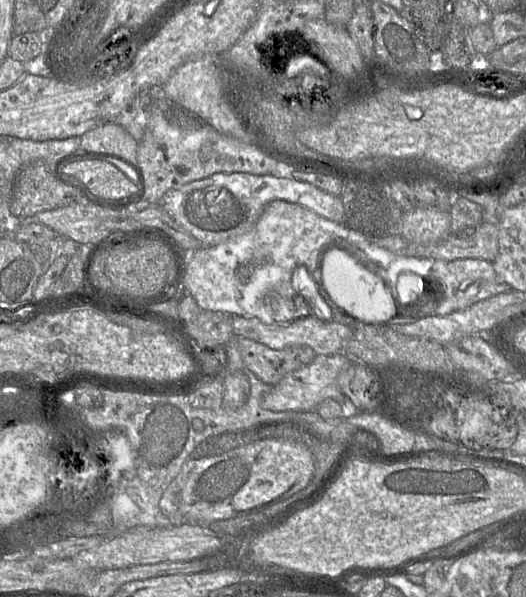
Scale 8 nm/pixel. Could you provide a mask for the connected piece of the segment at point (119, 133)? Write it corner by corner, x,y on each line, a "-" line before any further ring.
106,122
83,134
80,148
107,155
122,156
135,165
137,163
136,139
116,122

